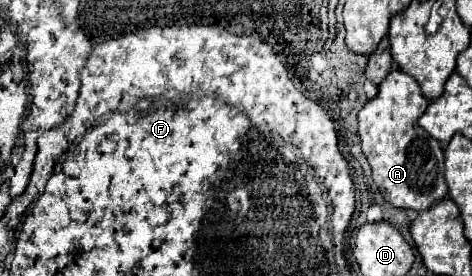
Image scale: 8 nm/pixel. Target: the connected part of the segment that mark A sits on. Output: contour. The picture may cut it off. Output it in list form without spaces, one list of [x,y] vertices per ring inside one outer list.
[[[398,69],[390,71],[386,83],[378,89],[378,95],[368,101],[358,115],[358,135],[362,151],[372,167],[372,179],[384,201],[390,205],[428,211],[434,203],[448,197],[448,185],[444,179],[444,147],[418,125],[418,119],[428,107],[428,99],[420,93],[418,83]]]

